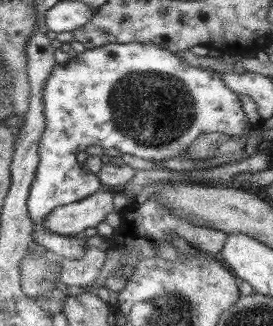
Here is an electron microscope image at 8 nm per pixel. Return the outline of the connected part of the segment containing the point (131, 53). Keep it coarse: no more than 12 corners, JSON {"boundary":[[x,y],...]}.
{"boundary":[[153,43],[79,53],[43,89],[33,241],[100,191],[76,155],[188,158],[254,126],[224,74]]}

